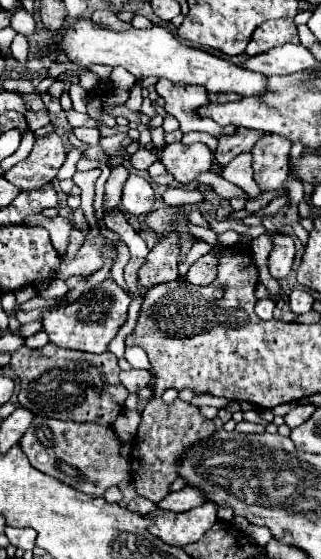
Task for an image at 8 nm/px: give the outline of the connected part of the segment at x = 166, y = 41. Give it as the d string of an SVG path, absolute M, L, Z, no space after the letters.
M78 19L74 21L58 45L62 53L68 55L70 61L80 63L82 67L102 63L110 67L126 67L132 75L138 79L142 77L162 77L174 83L190 83L190 85L202 85L206 87L208 93L236 93L240 97L250 97L250 95L262 95L266 93L268 87L268 77L258 75L254 71L246 71L240 65L234 65L218 55L212 55L204 49L188 47L178 41L170 31L164 27L152 27L152 29L128 29L128 31L110 31L110 29L100 29L92 21Z

